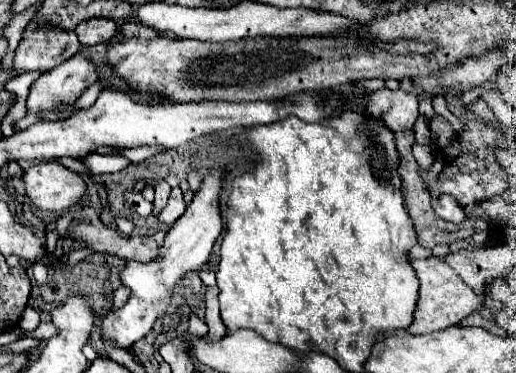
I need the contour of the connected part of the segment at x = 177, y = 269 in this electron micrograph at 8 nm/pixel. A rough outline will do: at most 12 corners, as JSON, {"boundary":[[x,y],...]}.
{"boundary":[[220,172],[204,178],[158,258],[128,262],[126,304],[100,338],[132,348],[172,312],[174,288],[222,232]]}

